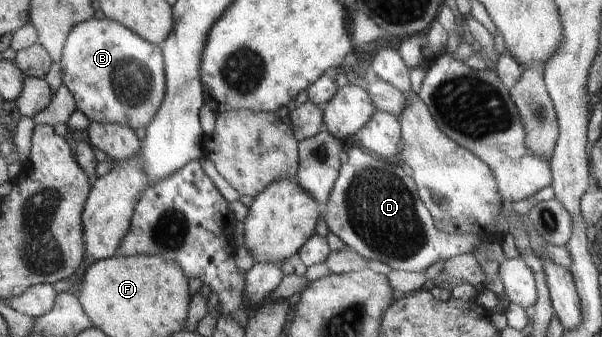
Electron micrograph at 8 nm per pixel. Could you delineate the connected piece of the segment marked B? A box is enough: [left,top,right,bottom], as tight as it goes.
[62,19,168,128]

